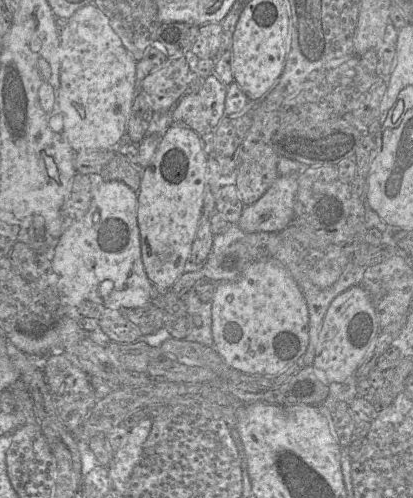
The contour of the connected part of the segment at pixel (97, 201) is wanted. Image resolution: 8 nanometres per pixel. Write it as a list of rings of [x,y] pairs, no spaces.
[[[103,180],[86,214],[73,221],[59,238],[52,259],[60,293],[57,319],[66,316],[68,310],[77,309],[83,301],[116,310],[152,303],[155,287],[142,262],[137,202],[137,193],[125,183]]]

